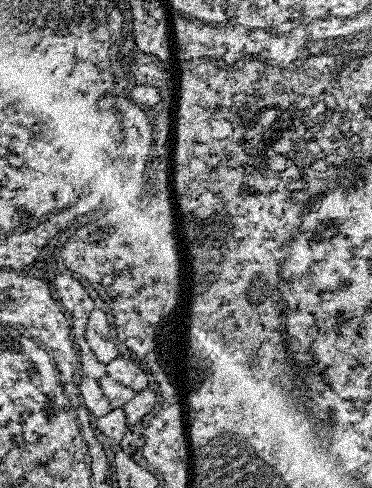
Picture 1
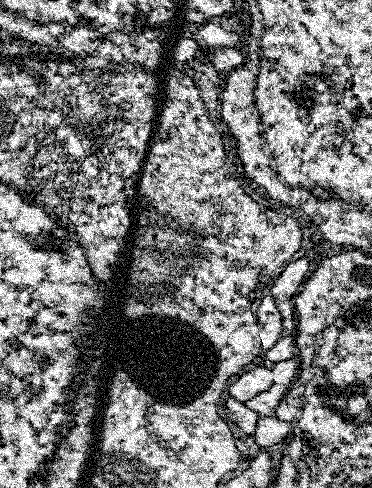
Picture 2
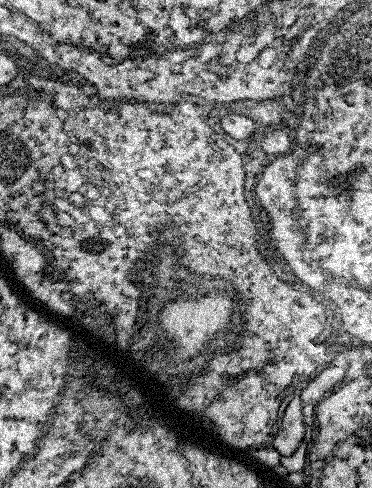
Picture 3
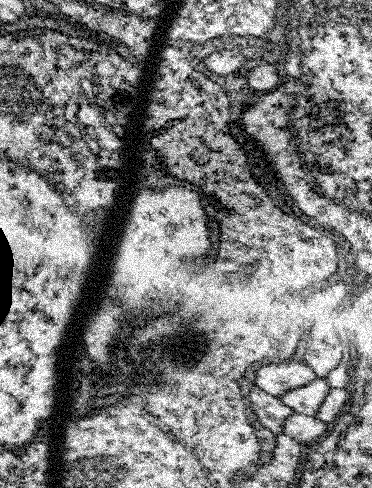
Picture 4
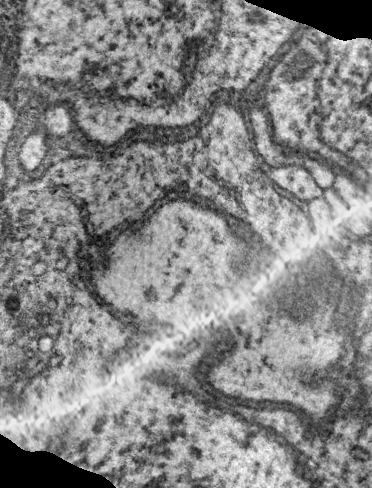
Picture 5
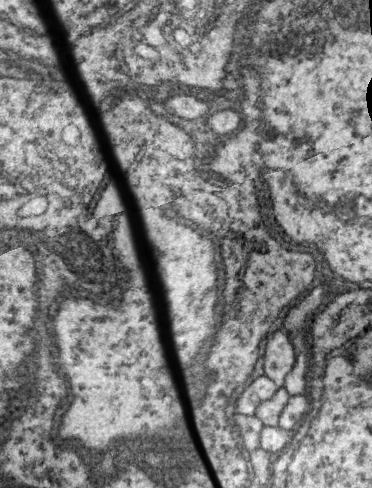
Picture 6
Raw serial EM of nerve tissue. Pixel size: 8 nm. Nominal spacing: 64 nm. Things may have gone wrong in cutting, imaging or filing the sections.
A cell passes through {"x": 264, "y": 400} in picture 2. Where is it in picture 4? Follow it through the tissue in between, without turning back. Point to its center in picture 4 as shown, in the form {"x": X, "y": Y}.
{"x": 304, "y": 403}

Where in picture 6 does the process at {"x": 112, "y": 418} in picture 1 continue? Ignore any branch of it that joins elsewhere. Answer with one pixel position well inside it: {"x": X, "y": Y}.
{"x": 271, "y": 439}

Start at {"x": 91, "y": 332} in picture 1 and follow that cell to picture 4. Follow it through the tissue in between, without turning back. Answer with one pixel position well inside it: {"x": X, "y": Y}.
{"x": 324, "y": 356}

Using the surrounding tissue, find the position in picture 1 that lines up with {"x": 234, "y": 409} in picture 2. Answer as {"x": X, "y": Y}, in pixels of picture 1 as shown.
{"x": 140, "y": 400}

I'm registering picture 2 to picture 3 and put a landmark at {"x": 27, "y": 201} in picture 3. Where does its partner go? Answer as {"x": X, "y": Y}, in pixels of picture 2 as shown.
{"x": 20, "y": 166}

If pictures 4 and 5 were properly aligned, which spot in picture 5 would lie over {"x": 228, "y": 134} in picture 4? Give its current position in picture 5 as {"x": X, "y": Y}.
{"x": 112, "y": 166}

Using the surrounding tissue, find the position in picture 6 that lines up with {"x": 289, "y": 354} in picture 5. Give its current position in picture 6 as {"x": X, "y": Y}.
{"x": 120, "y": 376}

